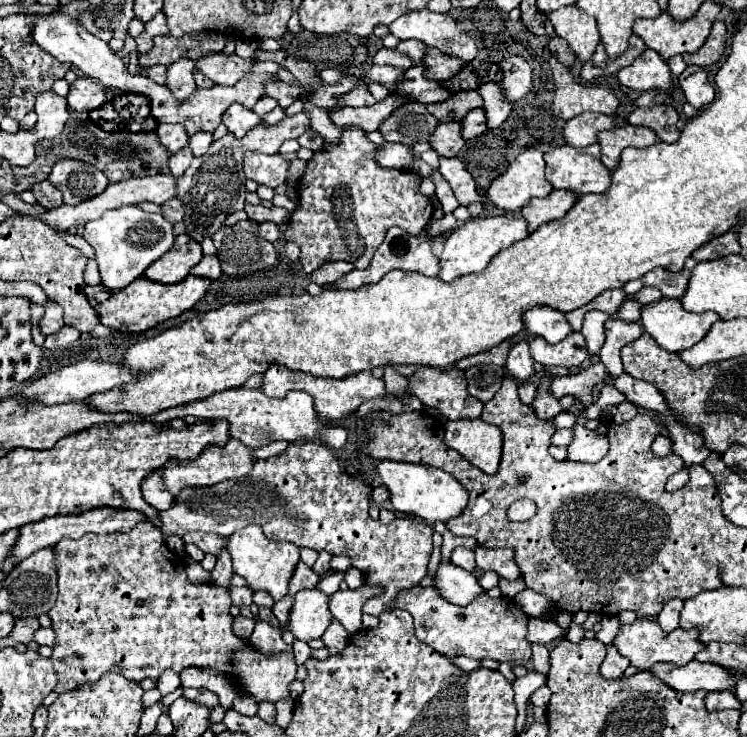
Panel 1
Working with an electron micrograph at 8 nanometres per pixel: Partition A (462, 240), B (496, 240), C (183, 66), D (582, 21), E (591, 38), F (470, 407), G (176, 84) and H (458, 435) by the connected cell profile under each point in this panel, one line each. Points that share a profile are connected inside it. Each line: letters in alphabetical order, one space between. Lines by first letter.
A B
C G
D E
F
H

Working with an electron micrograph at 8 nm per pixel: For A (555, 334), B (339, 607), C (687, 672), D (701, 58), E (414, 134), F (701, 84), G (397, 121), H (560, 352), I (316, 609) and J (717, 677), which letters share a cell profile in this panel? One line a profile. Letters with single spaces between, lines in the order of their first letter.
A
B
C J
D
E G
F
H
I

